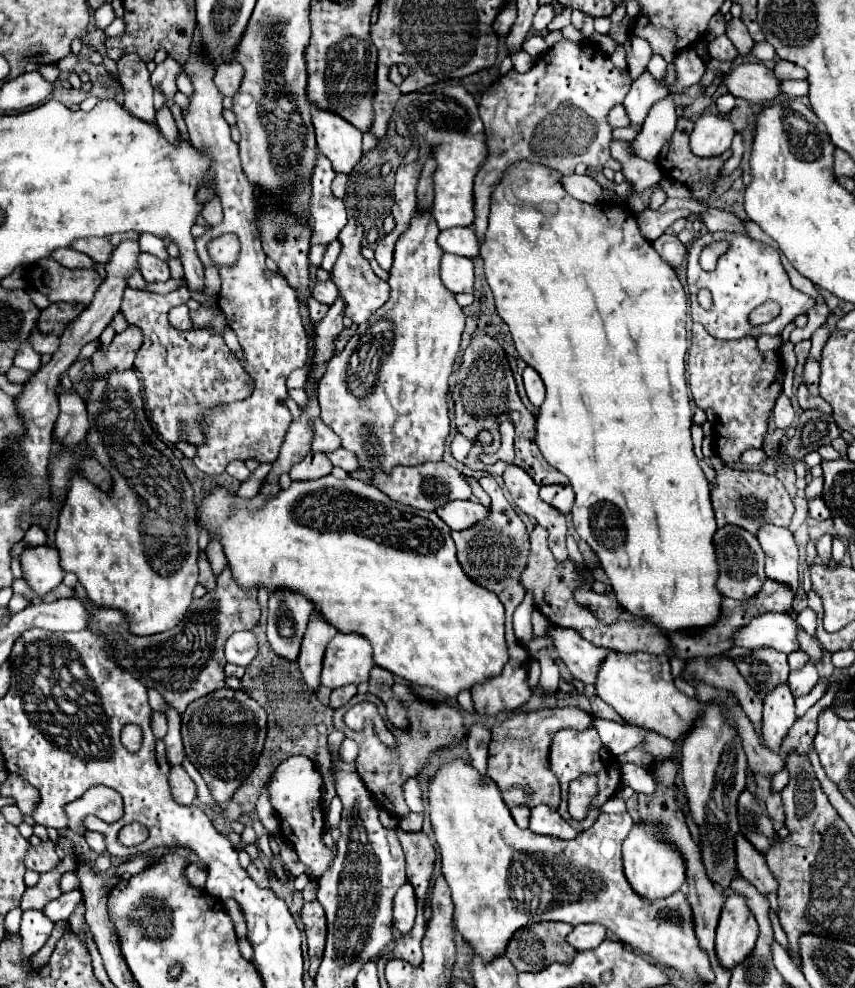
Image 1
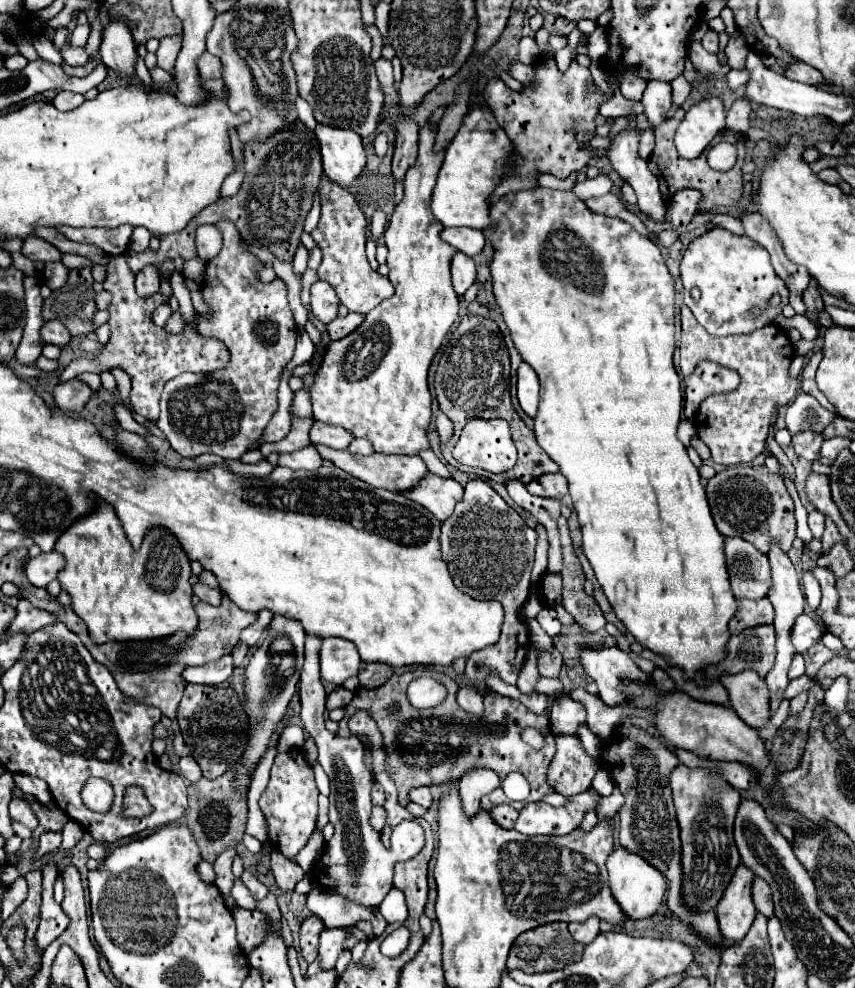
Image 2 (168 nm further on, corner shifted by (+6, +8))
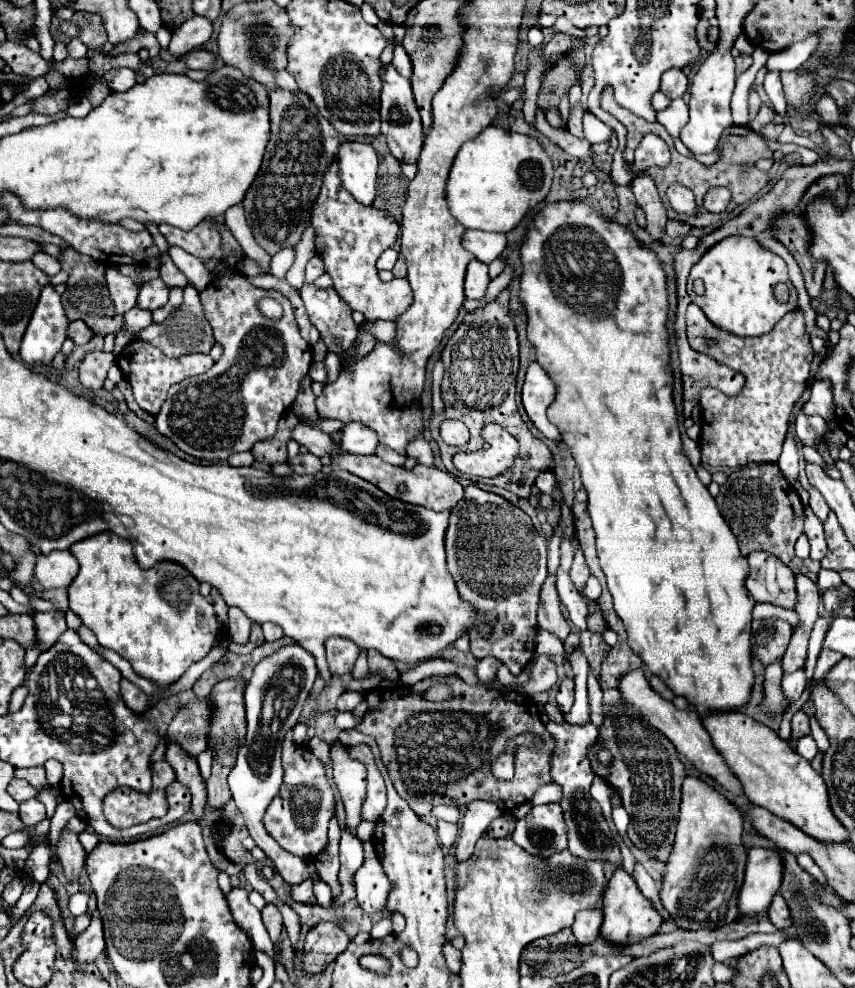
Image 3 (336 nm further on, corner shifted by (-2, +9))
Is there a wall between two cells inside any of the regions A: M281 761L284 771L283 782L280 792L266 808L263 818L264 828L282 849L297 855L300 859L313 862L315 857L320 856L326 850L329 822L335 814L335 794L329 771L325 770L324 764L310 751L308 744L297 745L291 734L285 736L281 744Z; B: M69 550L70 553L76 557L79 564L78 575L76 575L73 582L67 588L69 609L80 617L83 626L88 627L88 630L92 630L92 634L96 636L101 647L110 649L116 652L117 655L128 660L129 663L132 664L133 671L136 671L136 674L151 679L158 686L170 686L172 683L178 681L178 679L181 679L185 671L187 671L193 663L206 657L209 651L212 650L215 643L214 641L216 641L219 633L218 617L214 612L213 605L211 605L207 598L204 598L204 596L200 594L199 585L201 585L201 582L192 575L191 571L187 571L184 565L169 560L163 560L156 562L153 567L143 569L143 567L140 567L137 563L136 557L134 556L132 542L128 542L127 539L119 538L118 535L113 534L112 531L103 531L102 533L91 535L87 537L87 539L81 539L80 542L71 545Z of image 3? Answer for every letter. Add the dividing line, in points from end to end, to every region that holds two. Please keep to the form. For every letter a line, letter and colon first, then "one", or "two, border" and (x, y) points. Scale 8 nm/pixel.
A: one
B: one

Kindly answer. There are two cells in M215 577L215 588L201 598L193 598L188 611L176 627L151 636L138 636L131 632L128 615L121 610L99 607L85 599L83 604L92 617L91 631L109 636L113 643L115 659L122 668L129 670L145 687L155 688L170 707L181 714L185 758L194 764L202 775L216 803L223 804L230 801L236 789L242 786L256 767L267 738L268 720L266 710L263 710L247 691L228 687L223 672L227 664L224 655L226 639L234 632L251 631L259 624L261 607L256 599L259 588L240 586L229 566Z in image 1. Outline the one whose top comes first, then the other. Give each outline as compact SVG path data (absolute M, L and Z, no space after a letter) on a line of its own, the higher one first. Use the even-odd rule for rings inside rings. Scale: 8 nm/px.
M229 566L215 577L215 588L201 598L193 598L176 627L151 636L138 636L131 632L125 612L99 607L83 599L92 617L91 631L109 636L115 659L122 668L129 670L145 687L155 688L179 714L194 700L227 686L223 672L227 664L224 655L226 639L234 632L253 630L261 618L261 607L256 599L259 588L240 586Z
M228 685L194 700L181 714L185 758L194 764L219 804L230 801L236 789L250 776L262 755L267 732L266 710L247 691L234 690Z

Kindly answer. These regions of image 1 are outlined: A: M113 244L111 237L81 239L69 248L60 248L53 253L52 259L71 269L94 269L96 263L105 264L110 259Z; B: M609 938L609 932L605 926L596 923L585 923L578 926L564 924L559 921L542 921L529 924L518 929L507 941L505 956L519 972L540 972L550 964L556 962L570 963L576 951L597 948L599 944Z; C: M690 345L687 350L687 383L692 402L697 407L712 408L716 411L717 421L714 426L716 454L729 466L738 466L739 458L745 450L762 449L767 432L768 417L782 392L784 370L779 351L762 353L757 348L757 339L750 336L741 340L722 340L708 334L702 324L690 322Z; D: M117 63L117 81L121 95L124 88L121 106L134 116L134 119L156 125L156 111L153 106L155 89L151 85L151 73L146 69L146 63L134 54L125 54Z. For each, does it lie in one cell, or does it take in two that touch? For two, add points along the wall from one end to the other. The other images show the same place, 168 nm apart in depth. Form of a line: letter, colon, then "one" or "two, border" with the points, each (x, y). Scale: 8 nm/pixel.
A: two, border (70, 247), (83, 251), (96, 262)
B: two, border (573, 926), (565, 936), (565, 940), (576, 950)
C: one
D: one

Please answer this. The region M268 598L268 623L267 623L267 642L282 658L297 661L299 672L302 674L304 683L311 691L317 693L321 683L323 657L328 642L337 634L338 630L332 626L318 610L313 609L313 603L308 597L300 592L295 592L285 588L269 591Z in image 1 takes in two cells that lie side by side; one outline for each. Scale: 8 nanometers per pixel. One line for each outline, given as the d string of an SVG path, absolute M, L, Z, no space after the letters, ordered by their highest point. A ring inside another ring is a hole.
M285 588L269 591L267 642L282 658L297 661L313 603L300 592Z
M312 610L304 637L301 640L297 664L304 683L314 693L317 693L321 686L319 675L321 675L323 657L328 642L337 632L335 626L324 619L318 610Z

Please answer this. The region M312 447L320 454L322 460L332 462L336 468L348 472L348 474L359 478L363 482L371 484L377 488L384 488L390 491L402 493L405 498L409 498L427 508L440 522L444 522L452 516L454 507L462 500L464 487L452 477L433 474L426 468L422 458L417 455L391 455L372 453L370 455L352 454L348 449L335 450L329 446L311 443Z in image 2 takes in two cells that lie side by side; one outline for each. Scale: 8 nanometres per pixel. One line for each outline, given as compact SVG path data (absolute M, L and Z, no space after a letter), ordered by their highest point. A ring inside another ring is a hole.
M311 443L312 447L320 454L322 460L332 462L336 468L348 472L348 474L359 478L363 482L371 484L377 488L384 488L390 491L402 493L418 484L421 477L429 472L422 458L417 455L391 455L372 453L370 455L352 454L348 449L335 450L329 446Z
M432 472L425 473L413 488L402 491L405 498L427 508L440 522L452 516L454 507L462 500L463 493L464 487L452 477L444 478Z

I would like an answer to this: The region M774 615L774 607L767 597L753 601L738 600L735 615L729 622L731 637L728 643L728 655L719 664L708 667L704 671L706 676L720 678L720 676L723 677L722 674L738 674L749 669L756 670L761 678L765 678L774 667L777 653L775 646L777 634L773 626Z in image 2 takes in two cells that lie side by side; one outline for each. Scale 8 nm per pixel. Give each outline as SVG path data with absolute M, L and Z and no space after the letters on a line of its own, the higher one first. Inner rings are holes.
M767 597L753 601L738 600L735 615L729 622L730 633L736 635L755 625L773 624L774 615L774 607Z
M773 624L755 625L731 635L726 659L708 667L704 673L720 678L722 674L738 674L749 669L756 670L761 678L765 678L775 664L776 637Z

